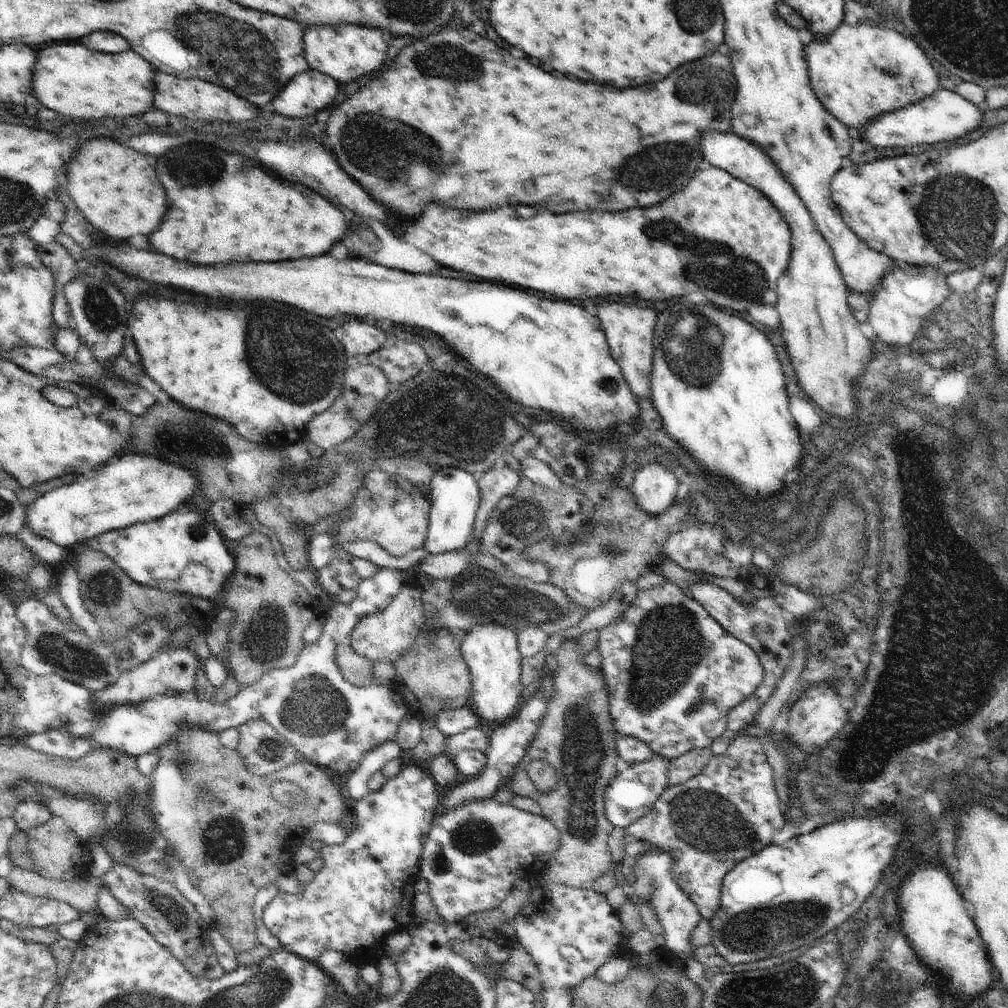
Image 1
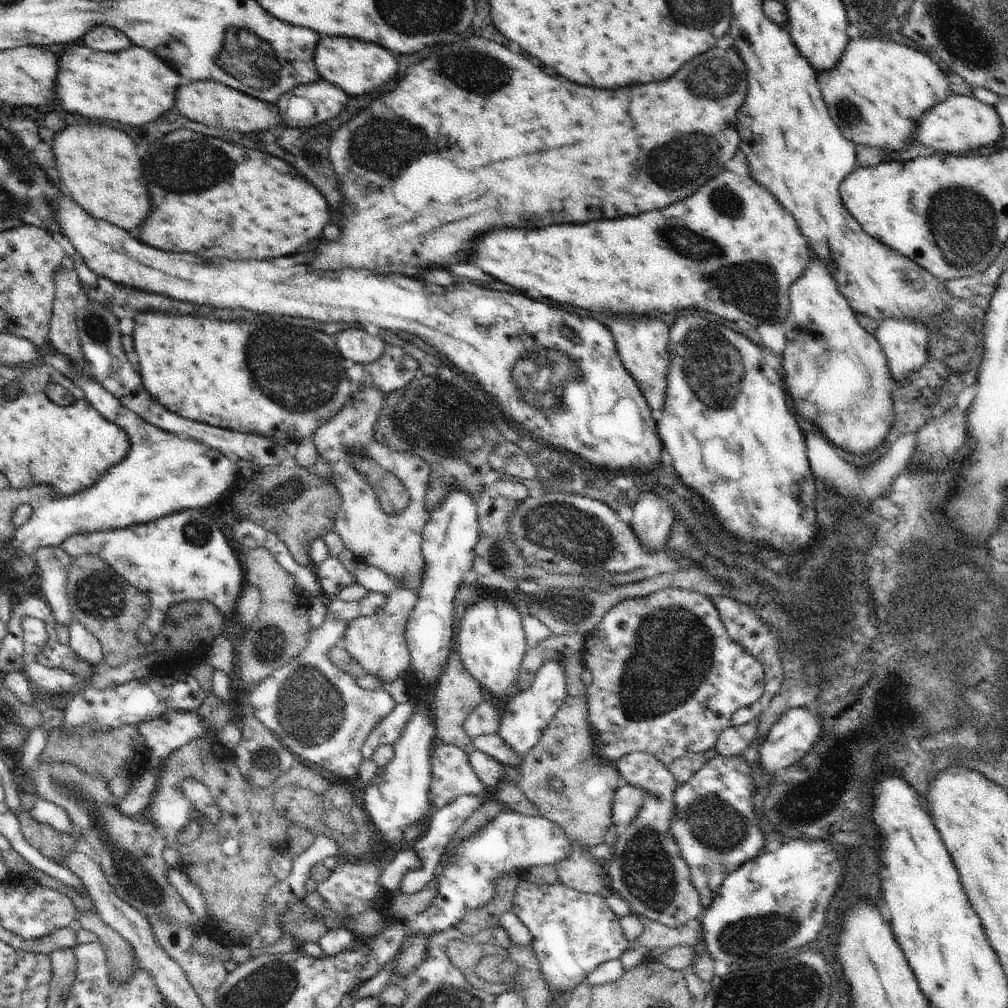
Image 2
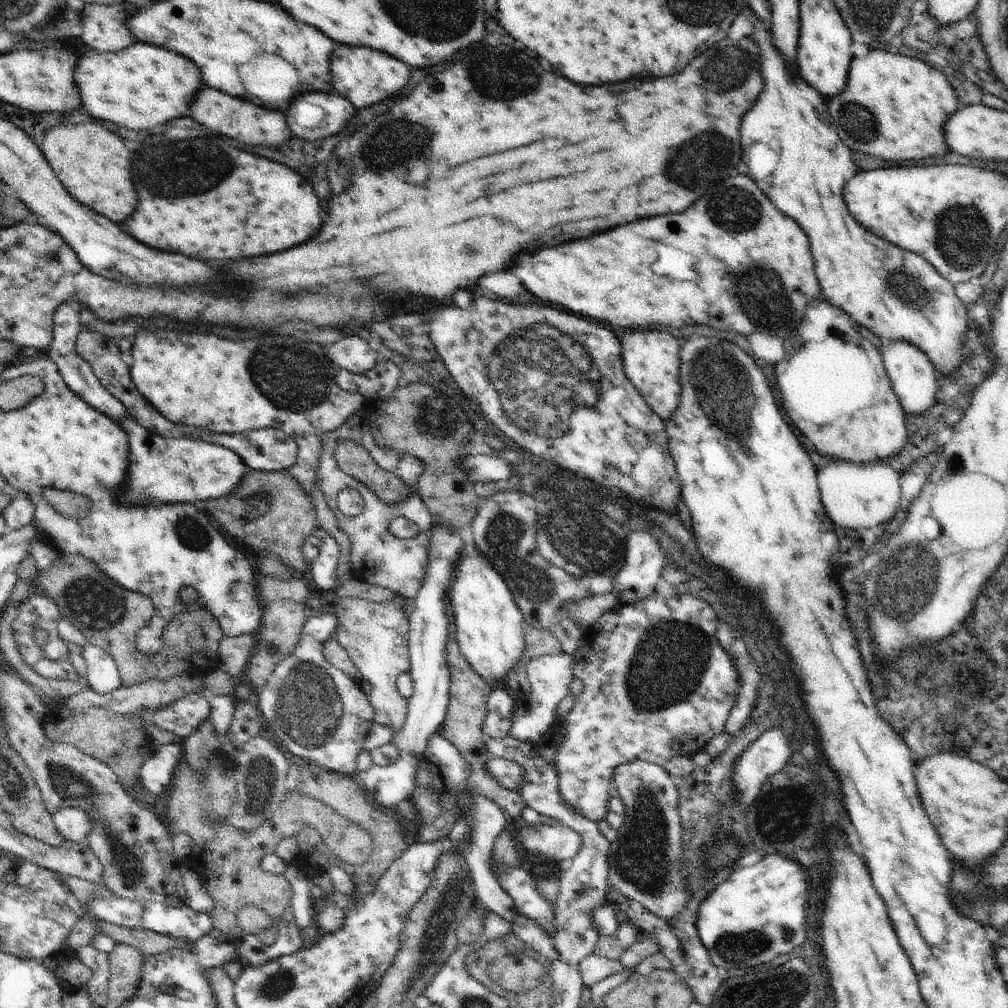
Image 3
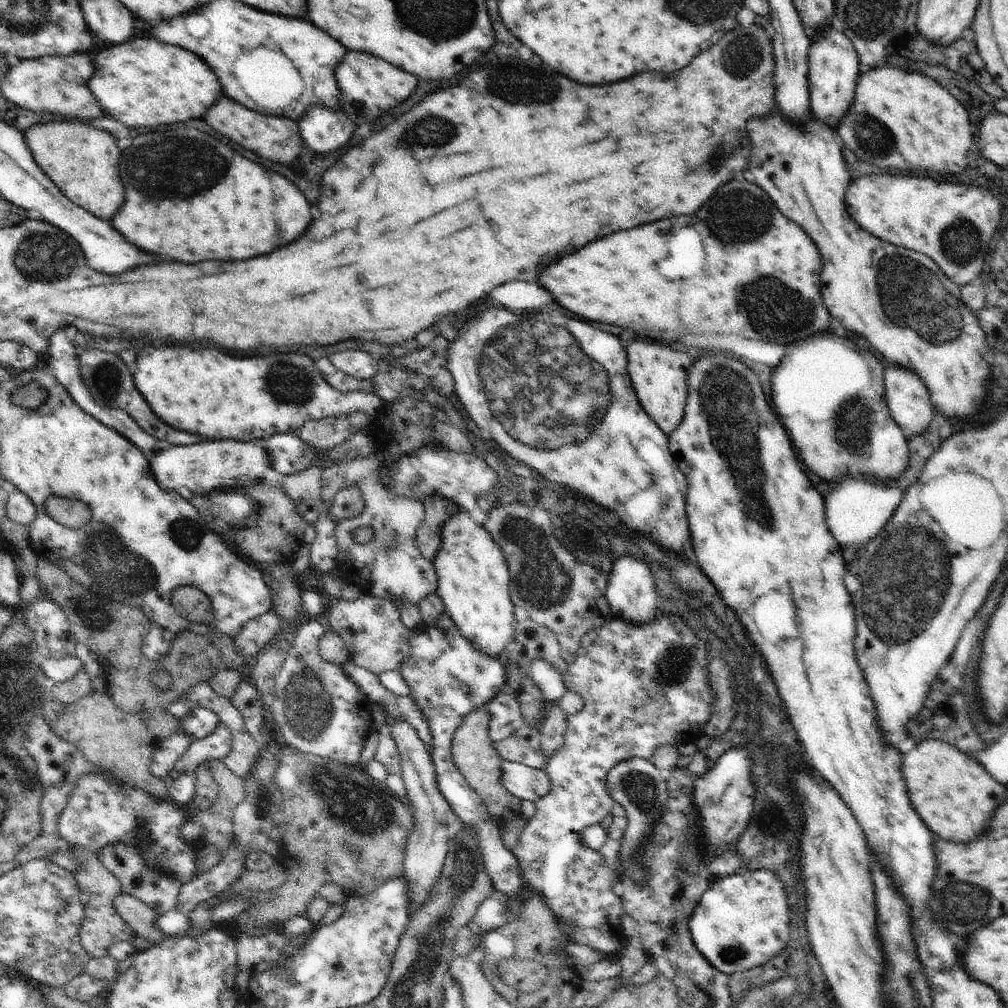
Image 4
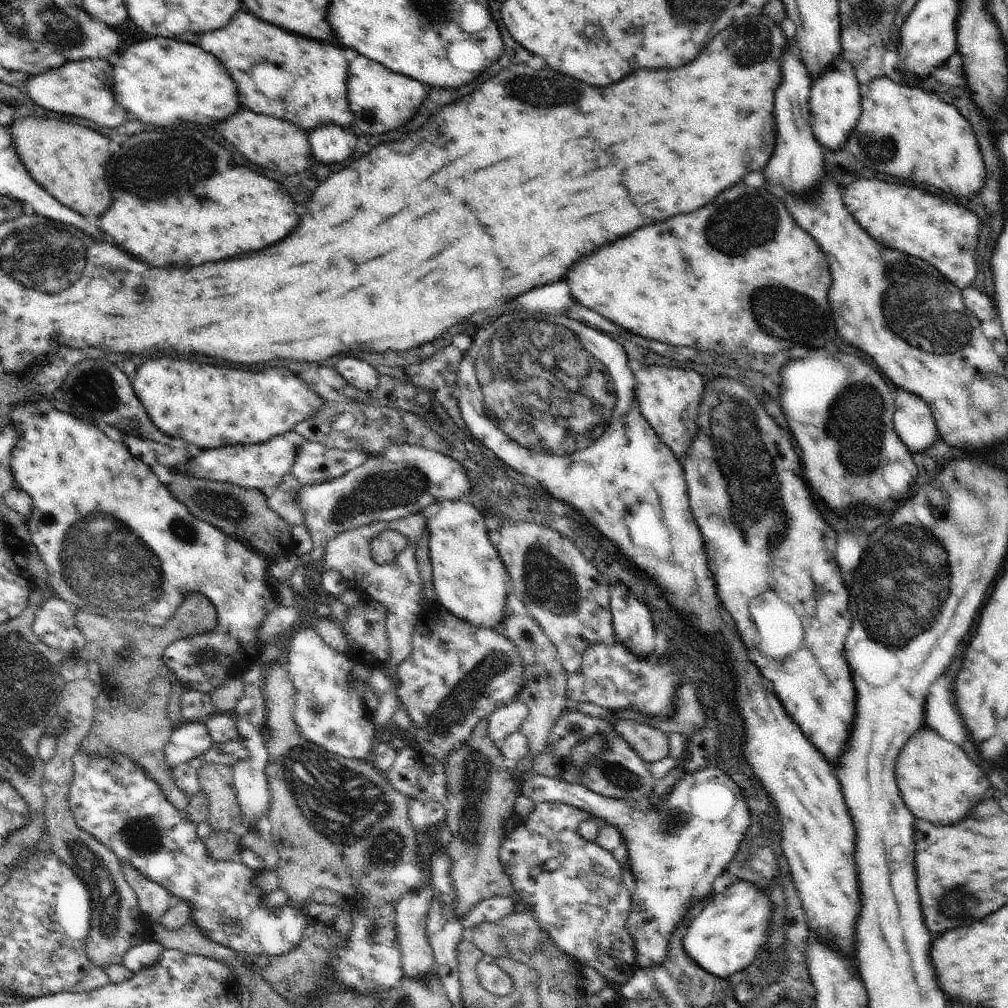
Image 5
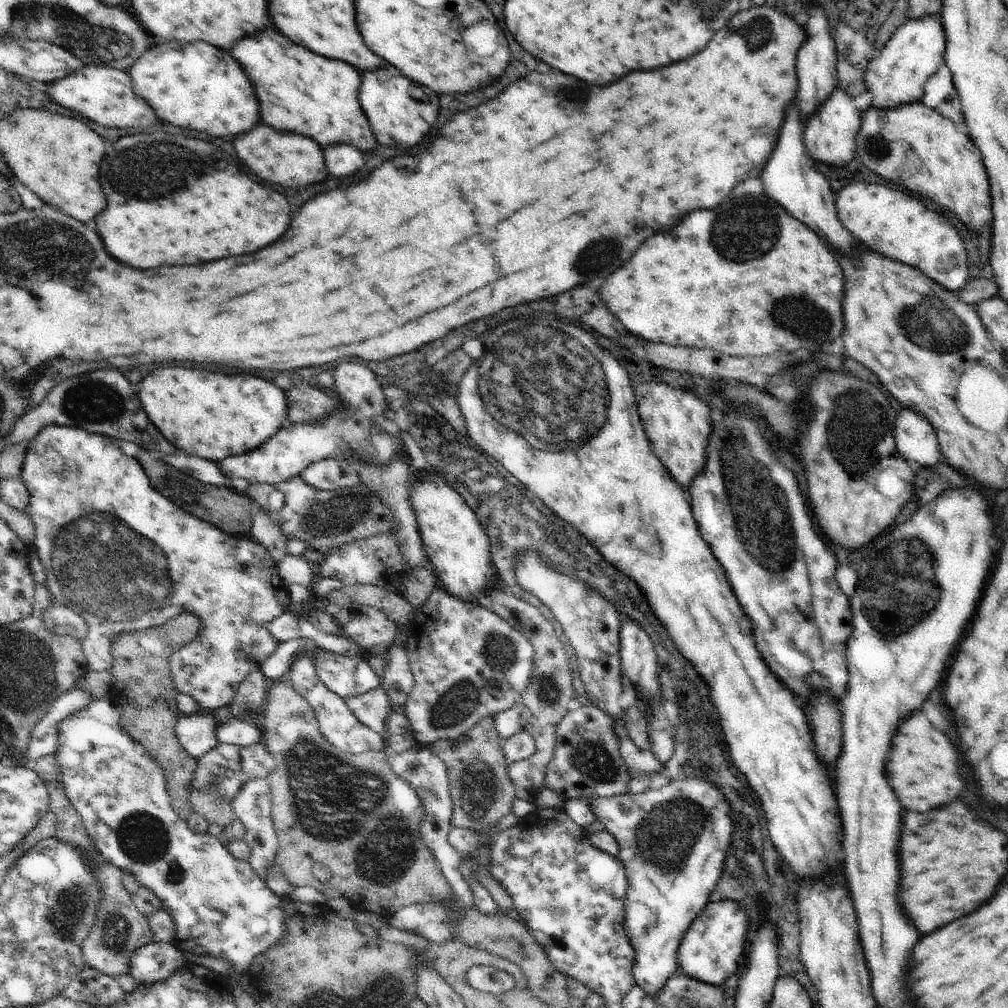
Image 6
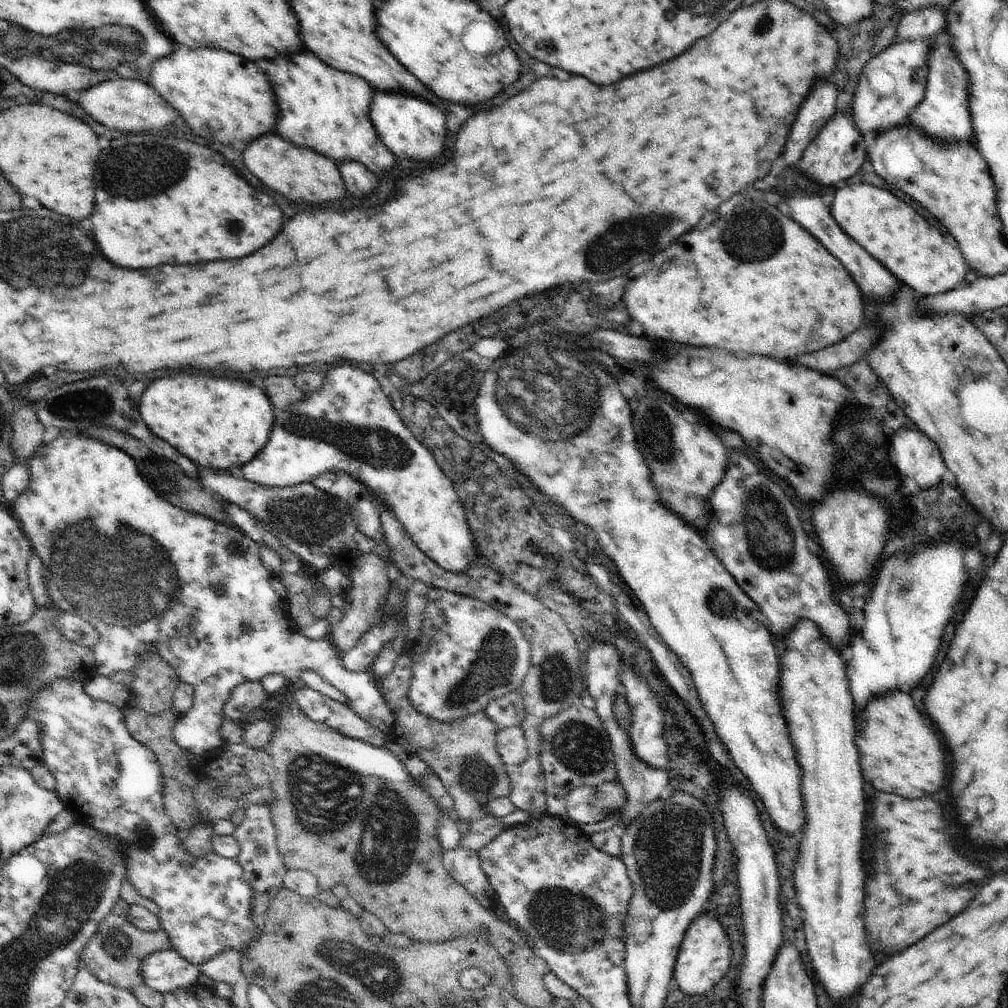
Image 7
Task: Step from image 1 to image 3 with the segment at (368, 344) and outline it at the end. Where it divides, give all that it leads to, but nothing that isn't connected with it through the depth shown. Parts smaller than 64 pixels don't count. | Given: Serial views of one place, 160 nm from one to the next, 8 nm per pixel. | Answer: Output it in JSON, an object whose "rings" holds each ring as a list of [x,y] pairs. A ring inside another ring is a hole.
{"rings":[[[342,338],[332,344],[326,354],[340,369],[360,374],[368,372],[376,364],[376,352],[360,338]]]}

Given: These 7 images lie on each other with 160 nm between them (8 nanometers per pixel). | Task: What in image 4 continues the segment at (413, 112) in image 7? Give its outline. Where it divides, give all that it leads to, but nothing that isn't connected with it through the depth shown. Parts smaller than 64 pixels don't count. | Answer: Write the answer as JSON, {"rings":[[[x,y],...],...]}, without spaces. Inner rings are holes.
{"rings":[[[347,51],[336,67],[335,77],[341,92],[341,110],[354,124],[374,122],[408,100],[418,88],[418,77],[392,66],[386,60],[360,51]]]}

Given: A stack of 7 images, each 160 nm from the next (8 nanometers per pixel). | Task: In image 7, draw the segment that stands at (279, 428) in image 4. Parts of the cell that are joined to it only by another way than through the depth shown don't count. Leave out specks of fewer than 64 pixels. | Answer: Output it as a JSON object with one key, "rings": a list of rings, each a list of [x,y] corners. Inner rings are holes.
{"rings":[[[168,376],[154,380],[138,400],[140,416],[158,438],[165,440],[180,454],[204,469],[229,472],[234,466],[248,464],[268,442],[274,424],[274,413],[264,392],[248,382],[216,376]]]}

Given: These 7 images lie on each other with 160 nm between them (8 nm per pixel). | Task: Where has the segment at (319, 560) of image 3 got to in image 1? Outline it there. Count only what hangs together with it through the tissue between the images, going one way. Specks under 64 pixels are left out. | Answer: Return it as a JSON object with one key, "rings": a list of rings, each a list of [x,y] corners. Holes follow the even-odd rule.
{"rings":[[[337,556],[315,573],[319,583],[333,599],[344,589],[358,589],[361,581],[352,563],[340,560]]]}

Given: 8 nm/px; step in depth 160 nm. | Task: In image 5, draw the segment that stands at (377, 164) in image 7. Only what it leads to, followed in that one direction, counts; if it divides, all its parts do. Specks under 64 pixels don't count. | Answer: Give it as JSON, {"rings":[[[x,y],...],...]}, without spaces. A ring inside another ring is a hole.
{"rings":[[[244,10],[226,28],[218,32],[189,36],[188,40],[198,43],[204,50],[218,57],[234,82],[238,84],[242,106],[250,108],[252,112],[288,120],[306,132],[324,124],[334,124],[340,128],[352,130],[354,114],[349,105],[348,88],[346,88],[348,62],[344,58],[342,48],[334,48],[334,46],[284,32],[282,28],[262,22]],[[260,62],[262,64],[268,62],[280,70],[286,70],[292,76],[294,84],[286,86],[276,98],[264,96],[262,88],[258,90],[254,82],[254,74],[252,74],[252,68],[260,66]]]}

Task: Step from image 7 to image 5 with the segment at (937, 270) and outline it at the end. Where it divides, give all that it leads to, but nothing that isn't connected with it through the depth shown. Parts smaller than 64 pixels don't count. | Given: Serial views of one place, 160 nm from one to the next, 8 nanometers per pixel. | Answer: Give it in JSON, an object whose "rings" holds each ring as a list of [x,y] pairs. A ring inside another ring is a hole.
{"rings":[[[872,174],[866,182],[856,180],[844,186],[842,193],[850,216],[882,246],[925,260],[960,290],[972,285],[978,272],[974,250],[980,220],[976,214],[954,202],[942,202],[942,198],[934,198],[918,188],[874,180]]]}

